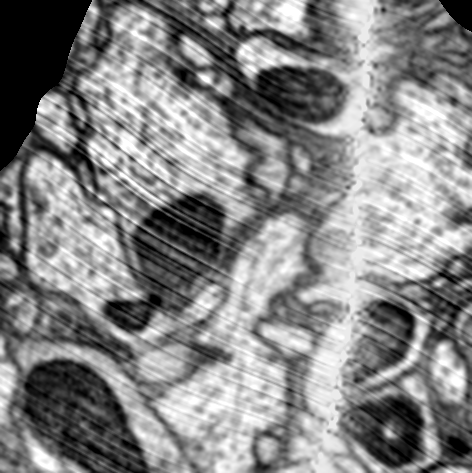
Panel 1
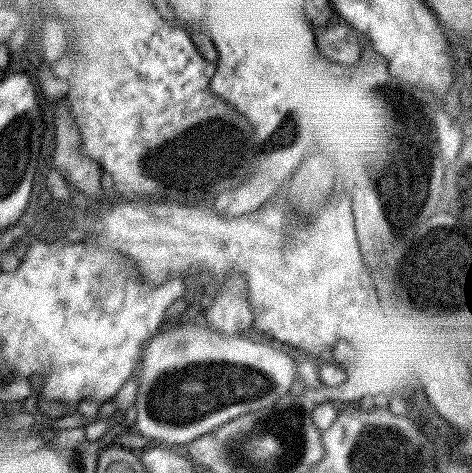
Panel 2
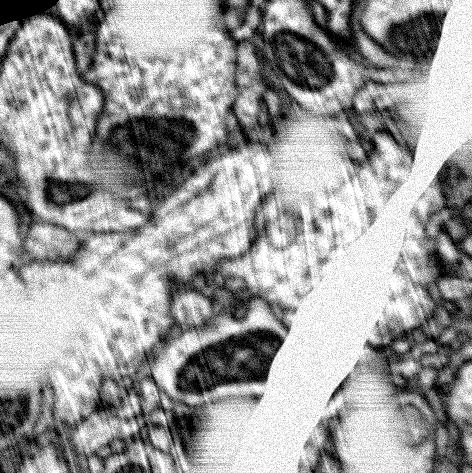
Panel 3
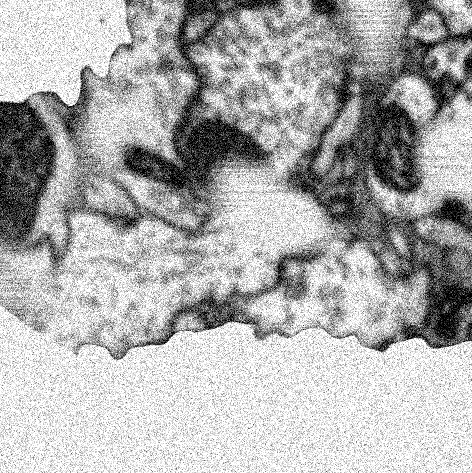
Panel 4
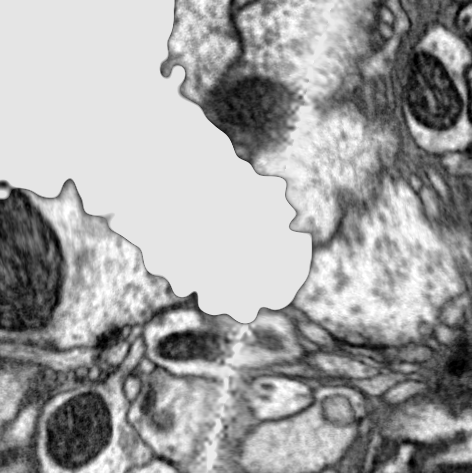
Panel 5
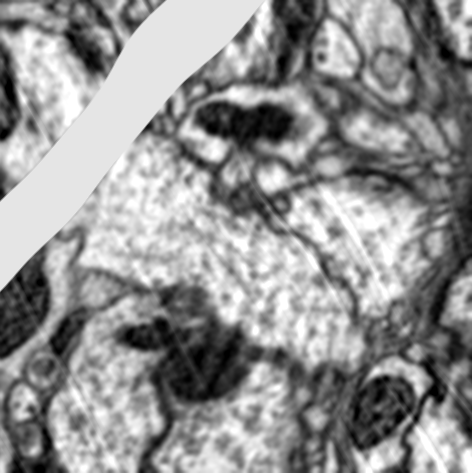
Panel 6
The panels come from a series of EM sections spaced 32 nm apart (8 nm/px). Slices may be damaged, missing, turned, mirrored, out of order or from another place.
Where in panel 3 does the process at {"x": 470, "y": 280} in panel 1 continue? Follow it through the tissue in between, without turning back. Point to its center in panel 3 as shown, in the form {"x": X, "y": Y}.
{"x": 409, "y": 368}

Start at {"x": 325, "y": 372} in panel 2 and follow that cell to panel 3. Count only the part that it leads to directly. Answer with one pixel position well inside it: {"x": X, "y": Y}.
{"x": 130, "y": 406}

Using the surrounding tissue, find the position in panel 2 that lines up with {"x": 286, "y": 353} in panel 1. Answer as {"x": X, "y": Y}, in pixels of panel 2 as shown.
{"x": 248, "y": 317}

